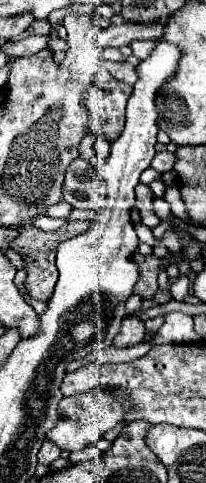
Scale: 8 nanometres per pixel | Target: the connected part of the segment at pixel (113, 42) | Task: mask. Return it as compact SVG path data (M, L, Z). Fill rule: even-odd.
M116 20L110 28L102 30L98 34L98 46L100 48L120 48L124 44L130 44L132 40L160 40L162 30L166 22L156 22L156 24L132 24L124 20Z

